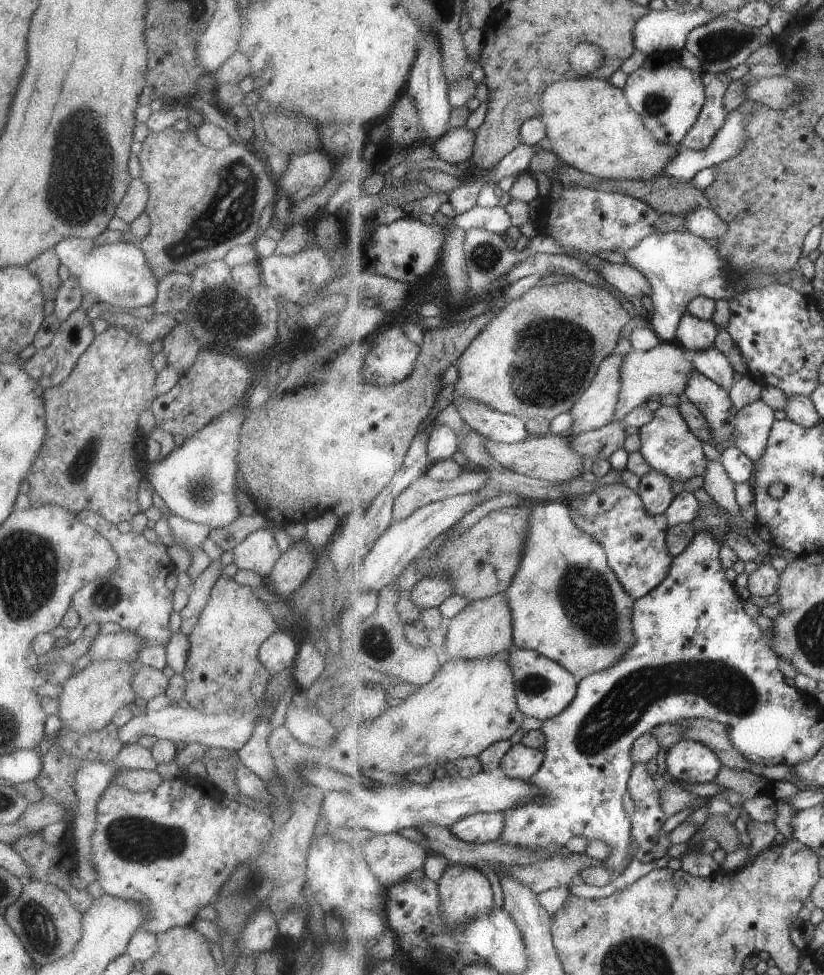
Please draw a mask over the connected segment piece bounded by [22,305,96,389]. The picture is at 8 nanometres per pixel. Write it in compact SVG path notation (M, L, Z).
M84 305L72 311L70 315L64 319L52 342L42 348L37 349L33 357L29 358L22 364L22 368L33 378L36 379L44 389L48 387L58 386L64 382L68 375L74 370L79 356L92 344L96 334L88 318L87 311L90 308Z

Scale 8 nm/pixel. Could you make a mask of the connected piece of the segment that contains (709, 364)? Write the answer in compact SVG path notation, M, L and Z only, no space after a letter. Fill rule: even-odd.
M714 345L706 350L696 351L691 356L698 371L708 375L728 390L732 390L736 370L734 370L730 358L722 350L718 350Z

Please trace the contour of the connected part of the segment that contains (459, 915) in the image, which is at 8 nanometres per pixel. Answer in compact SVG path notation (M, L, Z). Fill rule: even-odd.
M449 864L439 881L443 910L449 925L459 925L494 906L494 886L476 866Z

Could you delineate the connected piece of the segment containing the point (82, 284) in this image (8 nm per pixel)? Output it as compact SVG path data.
M77 237L63 238L53 250L58 255L60 262L70 270L71 275L77 278L79 288L86 294L96 294L98 302L106 303L116 309L140 308L140 306L152 306L157 299L158 280L147 265L145 254L138 244L130 243L127 238L115 242L105 243L98 246L92 239L81 239Z

